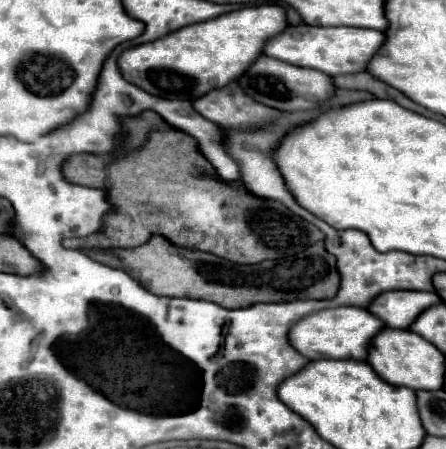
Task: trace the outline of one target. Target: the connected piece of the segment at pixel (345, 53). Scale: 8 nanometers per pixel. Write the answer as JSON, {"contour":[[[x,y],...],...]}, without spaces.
{"contour":[[[290,25],[286,31],[268,39],[264,45],[264,55],[294,63],[298,67],[314,67],[326,71],[326,75],[344,75],[358,73],[366,69],[366,63],[384,43],[384,33],[374,29],[358,27],[312,27],[312,25]]]}

